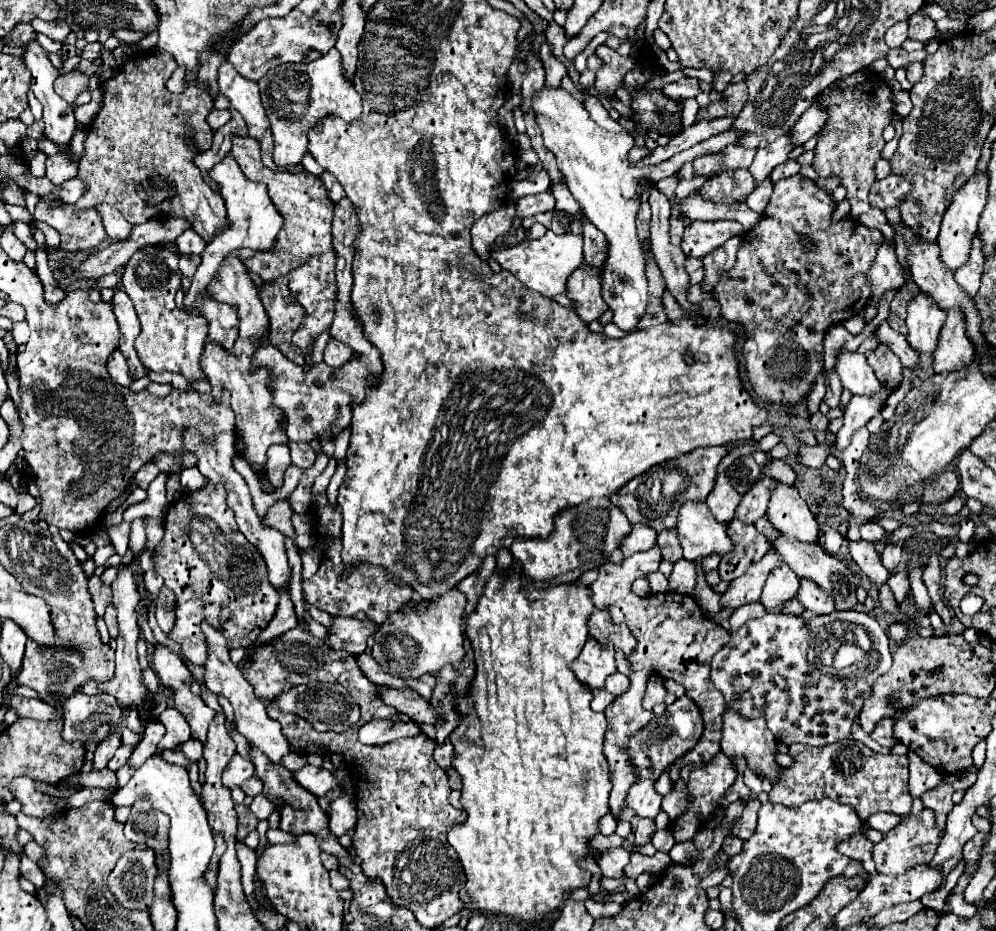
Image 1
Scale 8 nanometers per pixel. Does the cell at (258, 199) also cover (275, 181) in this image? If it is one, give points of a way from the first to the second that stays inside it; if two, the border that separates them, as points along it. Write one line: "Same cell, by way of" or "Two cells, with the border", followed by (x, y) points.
Two cells, with the border (230, 154), (248, 179), (265, 183), (272, 205), (276, 206), (278, 213), (283, 218), (283, 225), (276, 237), (274, 249), (270, 252), (256, 251)

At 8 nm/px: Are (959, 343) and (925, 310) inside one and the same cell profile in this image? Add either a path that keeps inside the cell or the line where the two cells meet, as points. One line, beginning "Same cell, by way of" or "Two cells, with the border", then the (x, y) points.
Two cells, with the border (933, 354), (939, 343), (940, 331), (942, 330), (944, 323), (946, 322), (947, 310)

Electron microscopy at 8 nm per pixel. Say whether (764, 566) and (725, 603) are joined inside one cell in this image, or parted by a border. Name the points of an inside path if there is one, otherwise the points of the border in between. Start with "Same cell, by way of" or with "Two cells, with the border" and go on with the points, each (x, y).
Same cell, by way of (738, 593)

